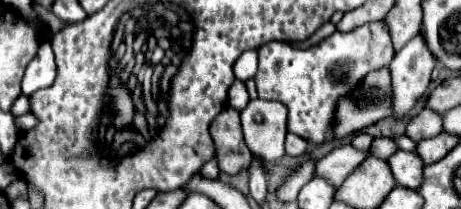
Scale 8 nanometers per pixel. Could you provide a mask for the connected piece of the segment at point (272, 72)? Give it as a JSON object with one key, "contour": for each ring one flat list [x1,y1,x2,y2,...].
{"contour":[[384,21,362,25,350,33,332,33,318,45,302,51,290,43,270,41,258,49,256,87,260,99,280,101,288,107,288,131,320,145,330,133,336,99,350,93,368,71,390,65,394,47]]}

